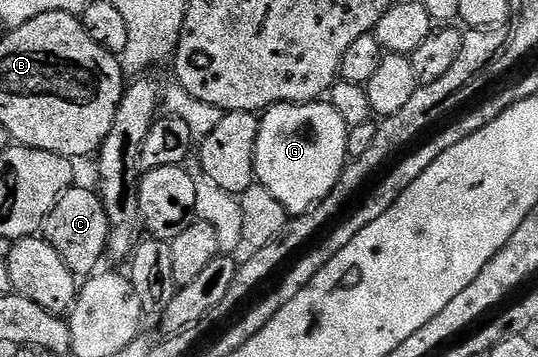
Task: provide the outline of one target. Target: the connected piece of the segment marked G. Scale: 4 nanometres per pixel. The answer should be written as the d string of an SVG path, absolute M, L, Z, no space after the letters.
M319 100L317 102L285 102L284 104L276 104L270 107L261 115L258 123L258 135L256 136L256 156L254 157L254 176L257 185L267 189L283 205L287 215L301 216L303 214L309 214L314 207L323 202L328 195L332 192L332 188L336 188L336 180L340 180L342 171L346 169L348 165L348 159L346 157L346 136L348 128L344 124L344 120L340 120L339 114L336 112L336 108L330 106L329 101Z

